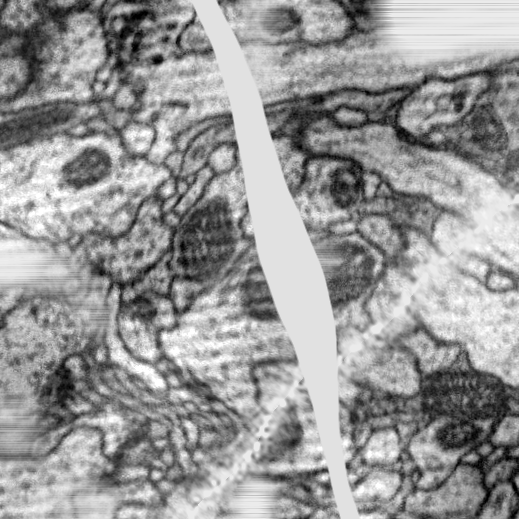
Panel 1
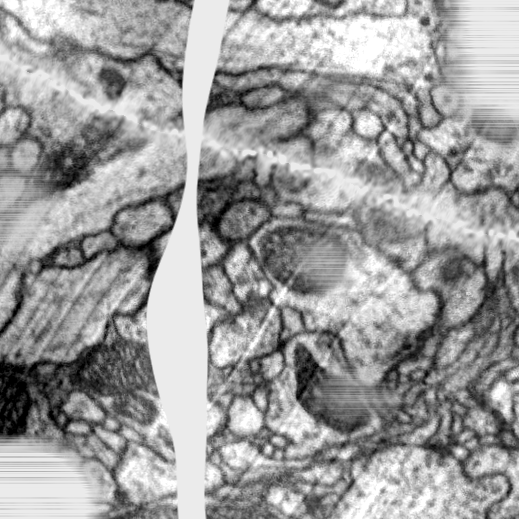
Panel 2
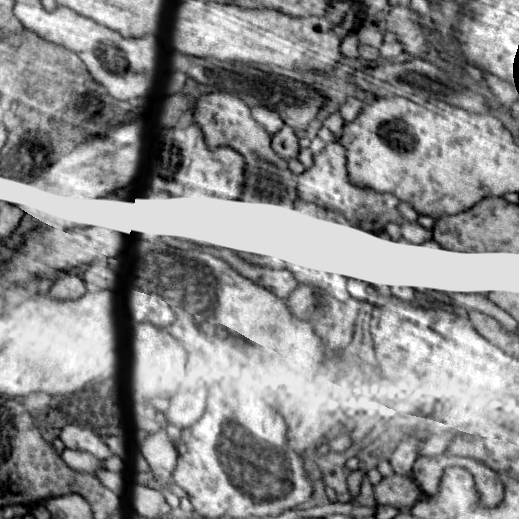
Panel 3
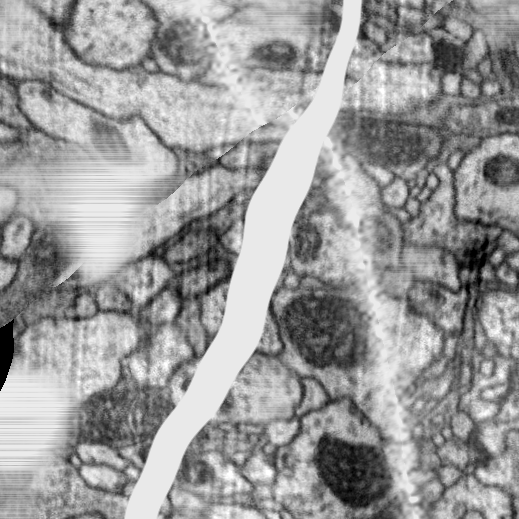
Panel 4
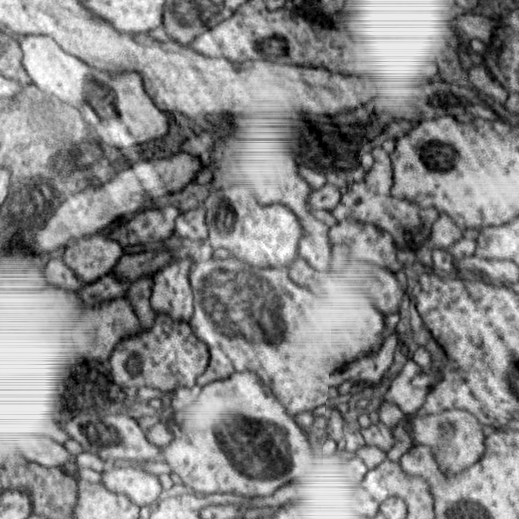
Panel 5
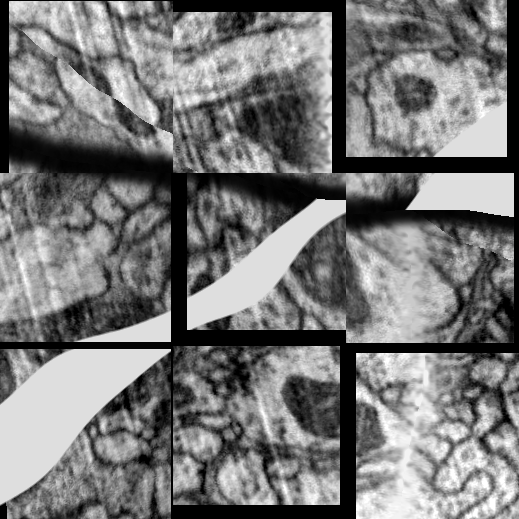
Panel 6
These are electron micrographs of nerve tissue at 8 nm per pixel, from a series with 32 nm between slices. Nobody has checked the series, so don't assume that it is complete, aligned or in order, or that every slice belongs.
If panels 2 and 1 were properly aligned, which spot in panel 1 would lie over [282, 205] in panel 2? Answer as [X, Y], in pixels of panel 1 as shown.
[352, 222]

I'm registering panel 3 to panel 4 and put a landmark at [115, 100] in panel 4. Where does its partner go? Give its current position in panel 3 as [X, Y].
[122, 12]

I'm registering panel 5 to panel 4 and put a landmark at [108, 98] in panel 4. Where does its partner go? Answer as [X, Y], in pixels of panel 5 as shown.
[110, 59]

